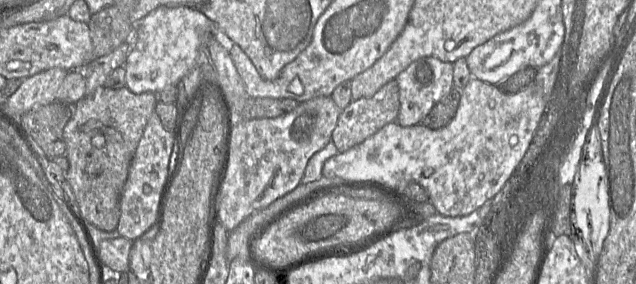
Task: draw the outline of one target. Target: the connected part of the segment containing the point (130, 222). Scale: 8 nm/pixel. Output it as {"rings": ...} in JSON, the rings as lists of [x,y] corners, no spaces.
{"rings":[[[153,112],[133,154],[127,179],[121,192],[117,231],[122,237],[134,241],[156,222],[160,223],[161,203],[171,182],[171,178],[168,178],[169,162],[175,141],[176,132],[165,129],[159,116]]]}

